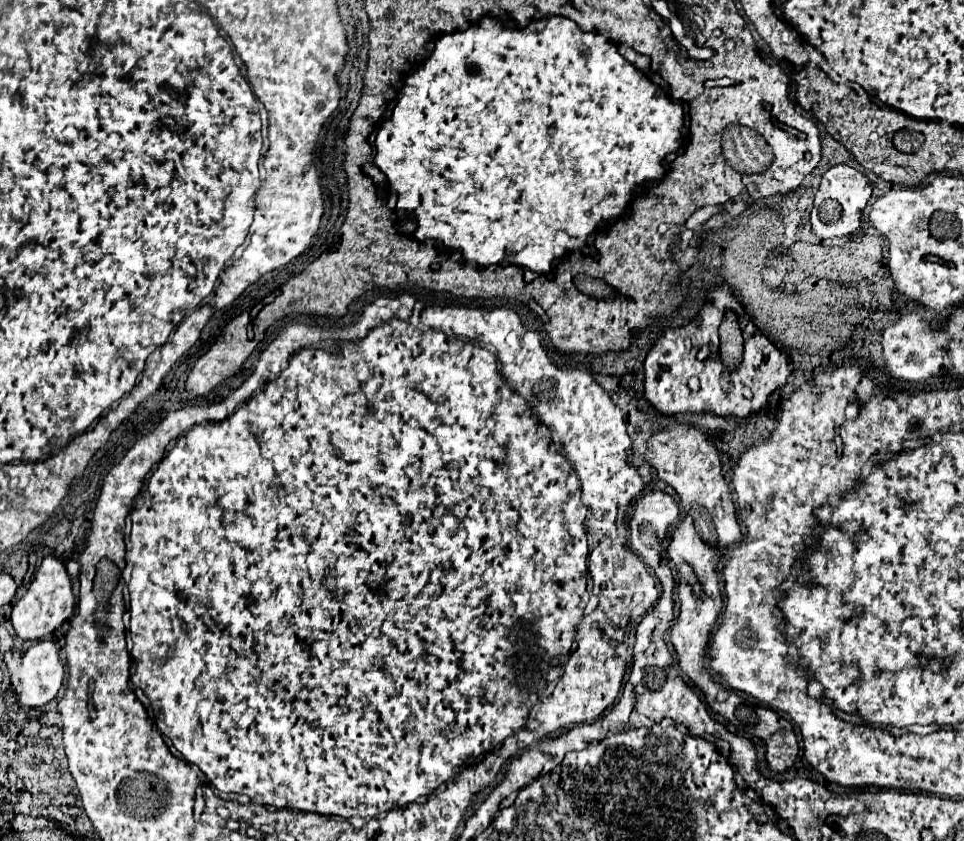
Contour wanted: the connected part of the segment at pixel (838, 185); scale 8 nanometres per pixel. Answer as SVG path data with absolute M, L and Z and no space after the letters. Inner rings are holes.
M835 165L835 167L831 167L831 169L823 175L821 187L819 187L817 195L815 195L815 207L813 207L813 211L811 211L813 233L815 233L819 239L831 239L831 237L843 237L843 235L847 235L847 233L857 231L857 227L861 225L861 215L863 215L863 209L865 209L869 197L871 197L871 183L869 183L869 179L867 179L863 173L855 171L855 169L849 167L849 165ZM829 199L841 205L841 215L839 215L839 219L835 219L835 221L825 221L825 219L823 219L823 213L821 213L823 203L829 201Z

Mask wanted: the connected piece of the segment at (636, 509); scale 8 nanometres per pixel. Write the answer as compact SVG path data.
M651 491L645 493L635 505L633 505L633 517L629 521L629 541L631 541L631 549L643 559L643 563L647 567L656 568L665 561L665 551L669 545L669 531L671 525L679 523L681 515L679 515L679 507L675 503L675 499L663 491Z

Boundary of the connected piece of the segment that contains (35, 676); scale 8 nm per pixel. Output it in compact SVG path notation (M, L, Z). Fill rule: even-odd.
M41 639L31 645L21 661L21 703L43 707L55 699L63 683L63 663L55 641Z

